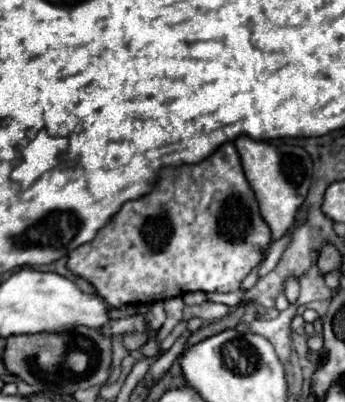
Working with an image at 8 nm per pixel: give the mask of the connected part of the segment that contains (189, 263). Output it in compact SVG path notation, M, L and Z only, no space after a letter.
M228 141L200 163L162 167L152 191L140 199L126 201L90 243L68 253L66 267L74 275L90 281L114 307L126 303L156 303L190 291L230 293L238 291L242 279L260 263L264 239L270 239L270 227L260 215L254 191L244 177L238 151L234 143Z

